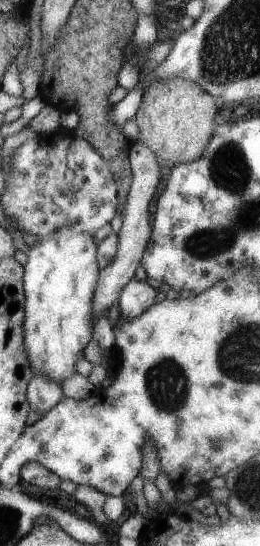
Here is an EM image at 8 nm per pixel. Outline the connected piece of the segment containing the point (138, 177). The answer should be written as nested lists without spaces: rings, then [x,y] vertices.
[[[137,140],[130,144],[128,150],[128,163],[131,169],[131,184],[126,196],[125,208],[122,210],[122,223],[118,232],[117,250],[111,262],[105,268],[99,269],[93,296],[91,297],[92,322],[107,311],[108,306],[118,300],[120,290],[133,277],[133,273],[140,264],[141,255],[144,253],[150,237],[149,202],[155,194],[155,186],[159,182],[159,168],[153,151]]]

